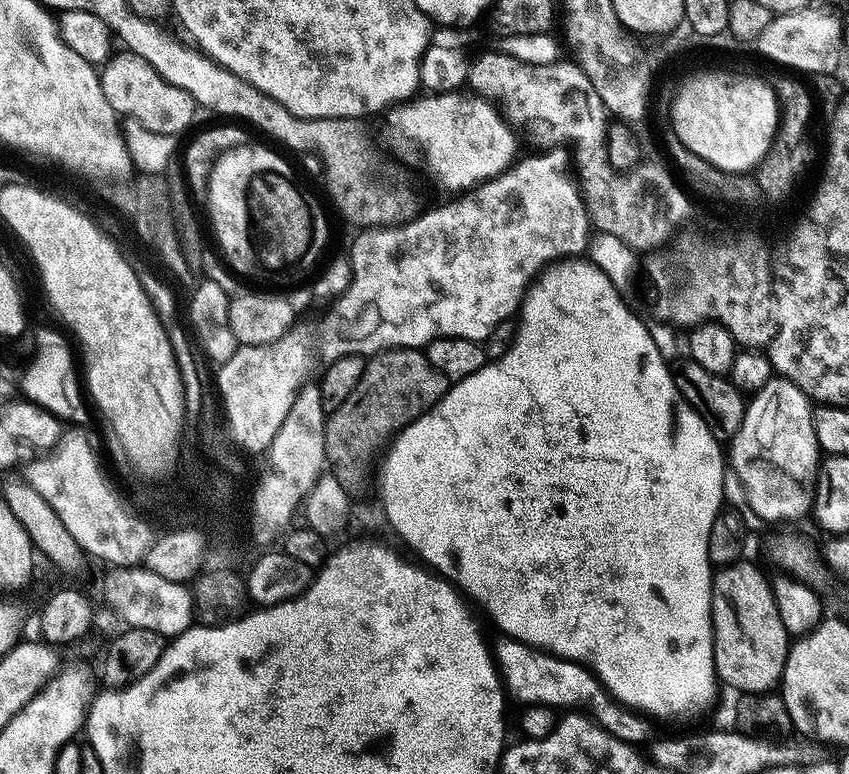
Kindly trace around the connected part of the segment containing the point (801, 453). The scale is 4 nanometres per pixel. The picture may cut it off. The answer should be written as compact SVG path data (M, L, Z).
M773 378L763 391L747 401L742 426L730 442L732 472L740 479L749 506L764 520L800 520L813 511L822 453L816 437L814 412L808 407L809 398L799 386L783 378Z

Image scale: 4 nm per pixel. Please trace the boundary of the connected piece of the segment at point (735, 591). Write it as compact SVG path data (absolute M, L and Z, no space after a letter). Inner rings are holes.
M737 562L721 567L712 578L712 649L716 663L715 675L720 676L737 693L767 692L784 679L784 667L788 661L790 637L782 626L782 614L778 612L769 577L764 577L752 564Z

